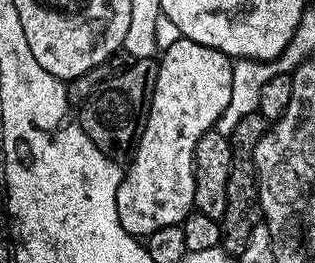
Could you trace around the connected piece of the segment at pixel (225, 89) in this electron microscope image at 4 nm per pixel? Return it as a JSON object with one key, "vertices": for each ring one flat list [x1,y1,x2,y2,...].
{"vertices":[[181,37,171,47,162,50,161,56,158,58,158,63,157,83,153,91,153,99,149,107,145,131,141,135,139,146,135,148,135,156,131,158,129,164,126,166,121,183,117,187,117,219,121,223,121,227,125,227,125,231,129,235,140,239,145,239,153,231,161,231,161,227,182,225,186,217,193,212,195,207,195,148,197,147,197,139,201,139,201,135,205,135,214,130,215,124,219,122,221,111,225,111,225,106,229,104,229,94,233,92,232,58,226,57,224,53,217,51,213,47,205,47,201,43,193,43,188,37]]}

